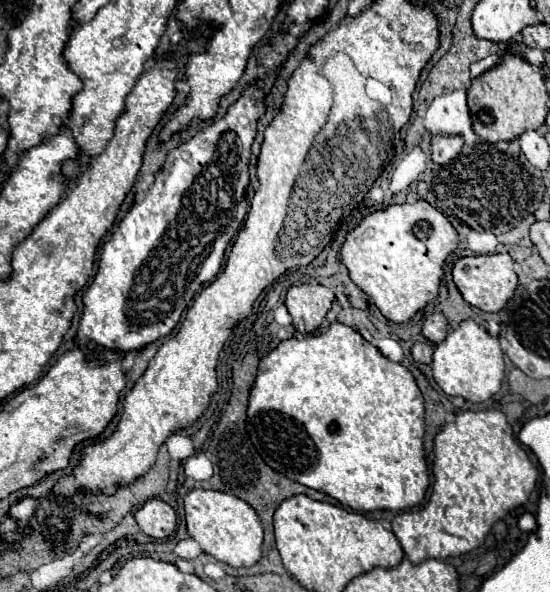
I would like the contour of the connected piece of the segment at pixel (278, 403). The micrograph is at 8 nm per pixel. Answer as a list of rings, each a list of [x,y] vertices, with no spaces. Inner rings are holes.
[[[334,322],[326,332],[318,334],[318,336],[310,336],[304,340],[296,340],[296,338],[284,340],[266,358],[262,358],[260,368],[258,368],[258,376],[256,376],[256,384],[250,390],[246,428],[248,428],[252,444],[256,446],[256,450],[260,452],[260,456],[266,460],[266,464],[270,468],[274,468],[276,472],[282,472],[284,476],[288,476],[288,478],[292,478],[292,480],[308,486],[308,488],[326,492],[332,498],[340,500],[342,504],[346,504],[358,512],[414,508],[424,500],[426,490],[430,486],[430,476],[428,476],[428,468],[426,468],[426,460],[424,460],[424,396],[420,396],[420,388],[416,384],[416,378],[400,362],[388,360],[358,330],[354,330],[352,326],[340,324],[340,322]]]

